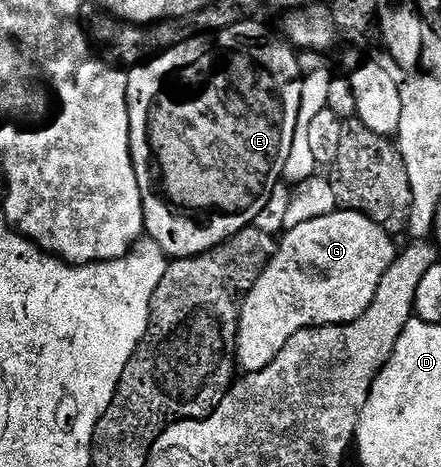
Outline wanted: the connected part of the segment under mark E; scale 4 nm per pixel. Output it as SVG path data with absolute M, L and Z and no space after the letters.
M241 19L237 25L226 27L217 33L195 37L178 47L168 49L141 64L131 66L128 74L128 110L130 111L130 151L134 171L138 175L138 187L142 191L144 208L144 228L147 236L162 247L169 258L196 257L223 241L228 241L236 233L249 228L252 221L268 205L272 188L281 184L286 155L294 143L294 131L298 127L300 102L302 100L302 81L298 53L283 36L275 37L260 21Z

